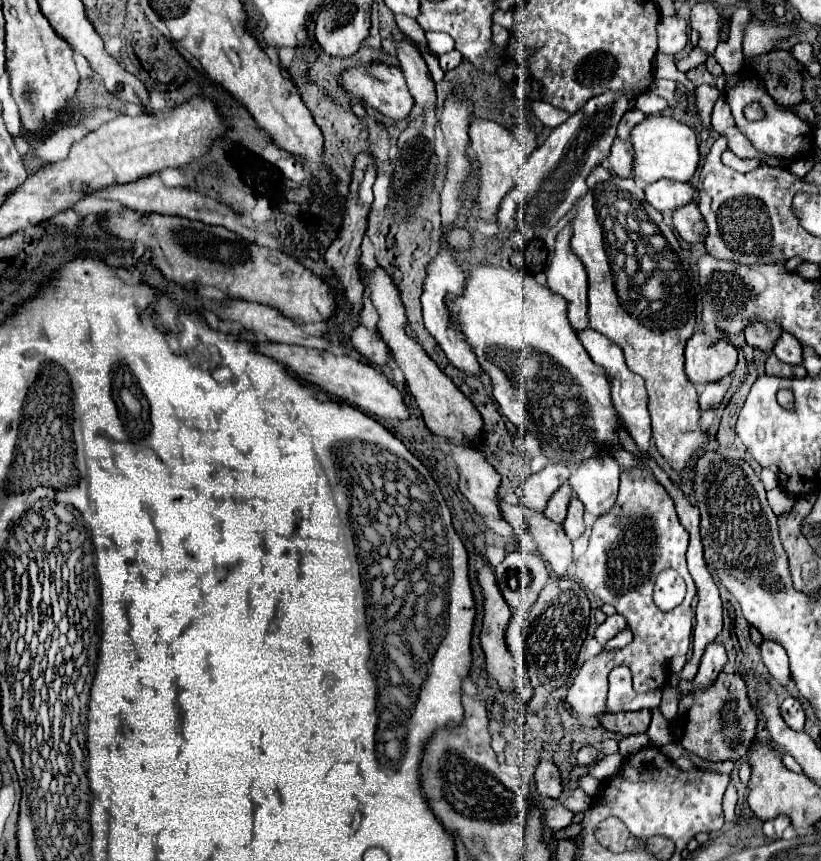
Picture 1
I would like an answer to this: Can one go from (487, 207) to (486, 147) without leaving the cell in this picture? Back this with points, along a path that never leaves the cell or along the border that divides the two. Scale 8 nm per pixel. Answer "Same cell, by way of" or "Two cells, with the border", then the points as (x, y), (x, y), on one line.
Same cell, by way of (491, 177)

